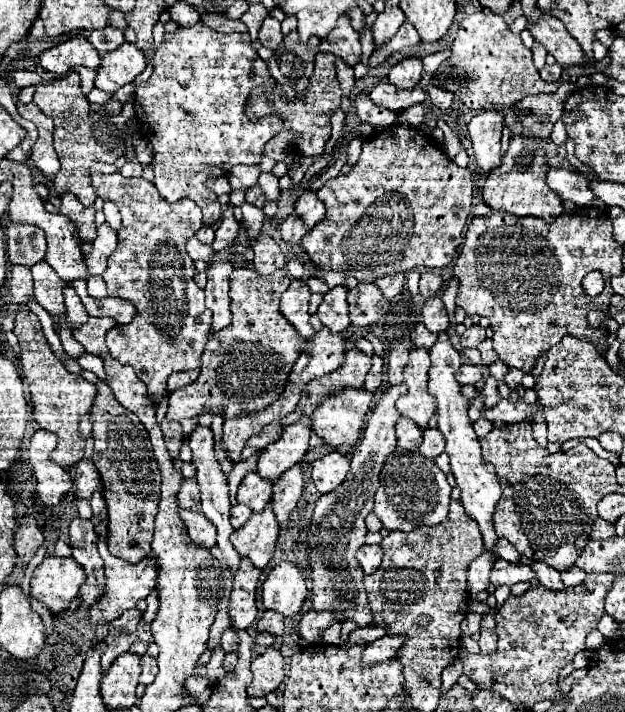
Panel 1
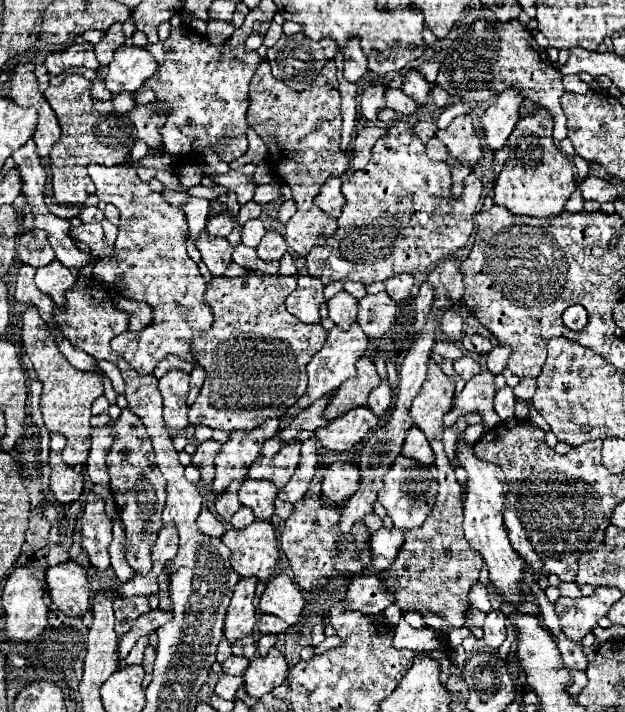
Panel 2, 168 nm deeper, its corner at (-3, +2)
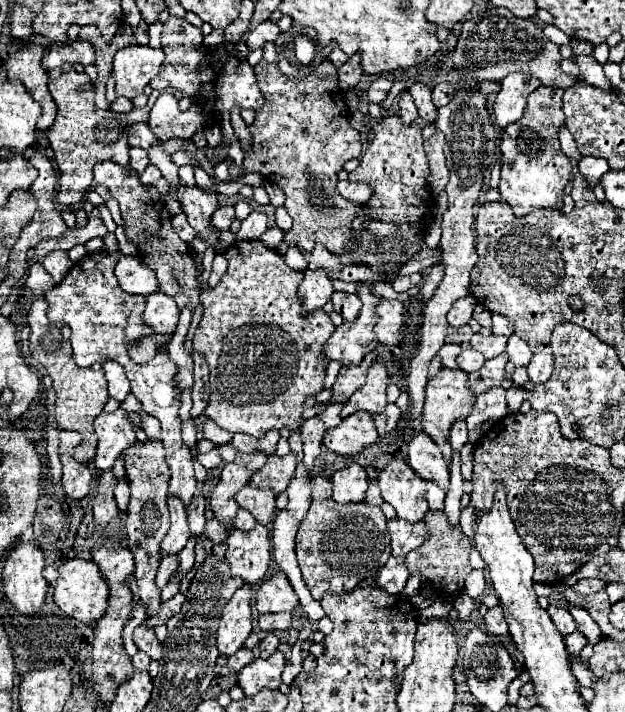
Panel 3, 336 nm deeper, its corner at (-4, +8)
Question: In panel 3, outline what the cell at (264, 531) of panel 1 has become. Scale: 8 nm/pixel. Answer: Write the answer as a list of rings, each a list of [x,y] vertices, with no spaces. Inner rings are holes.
[[[261,523],[251,531],[235,529],[227,537],[225,559],[231,565],[231,575],[241,577],[247,583],[257,583],[267,575],[271,563],[271,539],[269,529]]]

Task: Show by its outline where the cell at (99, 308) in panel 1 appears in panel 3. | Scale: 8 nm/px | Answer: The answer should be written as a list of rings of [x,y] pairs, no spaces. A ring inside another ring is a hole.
[[[151,293],[145,297],[145,311],[143,311],[143,321],[149,325],[155,333],[159,331],[175,331],[177,327],[177,305],[171,297],[161,295],[161,293]]]

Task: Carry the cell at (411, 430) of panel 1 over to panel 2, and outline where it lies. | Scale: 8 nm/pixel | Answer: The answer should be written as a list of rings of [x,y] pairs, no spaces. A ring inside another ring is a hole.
[[[412,427],[408,431],[402,455],[410,457],[410,459],[414,459],[414,461],[418,461],[420,465],[426,465],[426,467],[434,465],[434,451],[430,449],[424,433],[418,427]]]

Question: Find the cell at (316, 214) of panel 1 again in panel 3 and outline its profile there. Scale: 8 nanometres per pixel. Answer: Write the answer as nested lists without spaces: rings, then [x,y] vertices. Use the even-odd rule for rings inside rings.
[[[339,181],[337,191],[347,201],[355,201],[355,203],[365,203],[371,195],[371,191],[369,191],[369,187],[365,187],[365,183],[351,183],[351,181]]]

